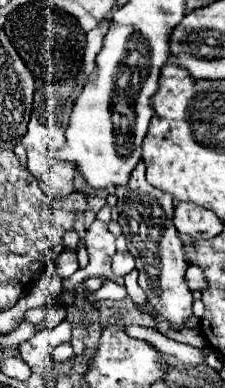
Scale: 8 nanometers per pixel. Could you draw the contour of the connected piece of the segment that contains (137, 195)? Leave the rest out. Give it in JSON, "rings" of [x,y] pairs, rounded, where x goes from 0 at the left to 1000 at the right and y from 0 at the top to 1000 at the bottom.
{"rings":[[[578,454],[578,469],[542,485],[516,485],[524,495],[524,577],[542,582],[542,603],[569,619],[569,644],[613,675],[613,701],[622,711],[702,711],[702,706],[773,706],[791,722],[764,732],[720,732],[702,727],[702,742],[773,742],[773,758],[818,758],[818,784],[804,773],[747,768],[738,784],[720,789],[720,814],[756,835],[818,840],[818,830],[853,809],[853,753],[836,747],[827,732],[827,655],[818,655],[818,629],[800,619],[791,593],[773,588],[764,557],[773,557],[773,521],[756,500],[729,500],[720,490],[676,485],[649,469],[649,454]]]}

